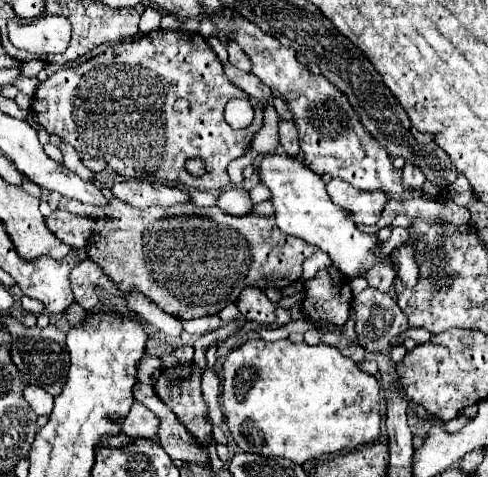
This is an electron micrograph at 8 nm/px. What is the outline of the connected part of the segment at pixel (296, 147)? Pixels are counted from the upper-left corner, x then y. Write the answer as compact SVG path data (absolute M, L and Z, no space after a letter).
M278 119L278 135L280 135L282 149L288 155L300 153L300 139L298 139L298 131L292 119Z

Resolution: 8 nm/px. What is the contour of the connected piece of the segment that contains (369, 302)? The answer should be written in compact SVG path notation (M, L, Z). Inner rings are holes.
M366 287L354 297L352 307L356 309L358 345L368 353L386 351L390 339L408 329L408 319L392 295L380 293L378 289Z

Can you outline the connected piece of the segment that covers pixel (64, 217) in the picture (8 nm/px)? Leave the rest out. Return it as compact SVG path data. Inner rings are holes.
M52 211L52 215L46 217L46 227L70 247L84 247L88 243L88 237L92 237L92 217L76 217L68 211Z

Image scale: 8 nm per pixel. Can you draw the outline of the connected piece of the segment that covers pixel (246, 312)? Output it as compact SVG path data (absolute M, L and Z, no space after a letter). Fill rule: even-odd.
M242 289L240 297L236 299L236 307L240 309L240 315L250 321L268 323L270 327L280 327L290 323L290 311L282 309L280 305L274 305L262 289Z

